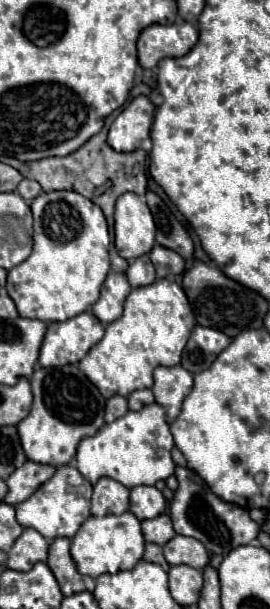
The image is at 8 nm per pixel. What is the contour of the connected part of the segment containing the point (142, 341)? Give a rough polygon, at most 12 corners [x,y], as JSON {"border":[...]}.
{"border":[[169,279],[133,289],[79,361],[103,393],[153,387],[195,327]]}

